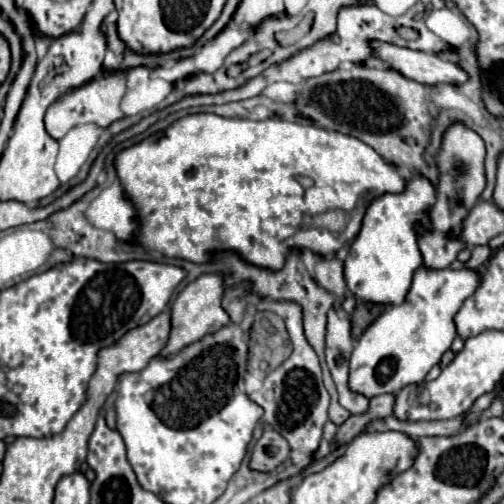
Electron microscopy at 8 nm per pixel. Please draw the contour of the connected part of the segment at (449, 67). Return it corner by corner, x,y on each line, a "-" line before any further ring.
372,40
370,48
376,58
386,62
392,70
420,84
462,84
468,80
458,64
442,60
436,54
402,48
396,44

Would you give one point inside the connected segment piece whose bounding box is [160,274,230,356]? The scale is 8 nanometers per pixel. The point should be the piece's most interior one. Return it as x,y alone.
198,310

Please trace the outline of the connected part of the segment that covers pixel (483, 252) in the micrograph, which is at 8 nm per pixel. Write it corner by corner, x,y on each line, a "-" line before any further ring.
480,246
480,248
472,248
472,258
466,262
466,268
480,268
492,254
490,246

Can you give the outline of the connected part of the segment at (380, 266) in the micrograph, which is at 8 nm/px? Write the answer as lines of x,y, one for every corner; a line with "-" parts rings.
416,174
406,180
406,188
400,194
384,194
374,198
364,214
362,230
352,242
352,252
346,258
346,284
348,290
364,302
378,304
402,304
412,282
412,274
422,266
422,254
418,248
418,234
414,222
428,224
428,208
436,202
434,184

